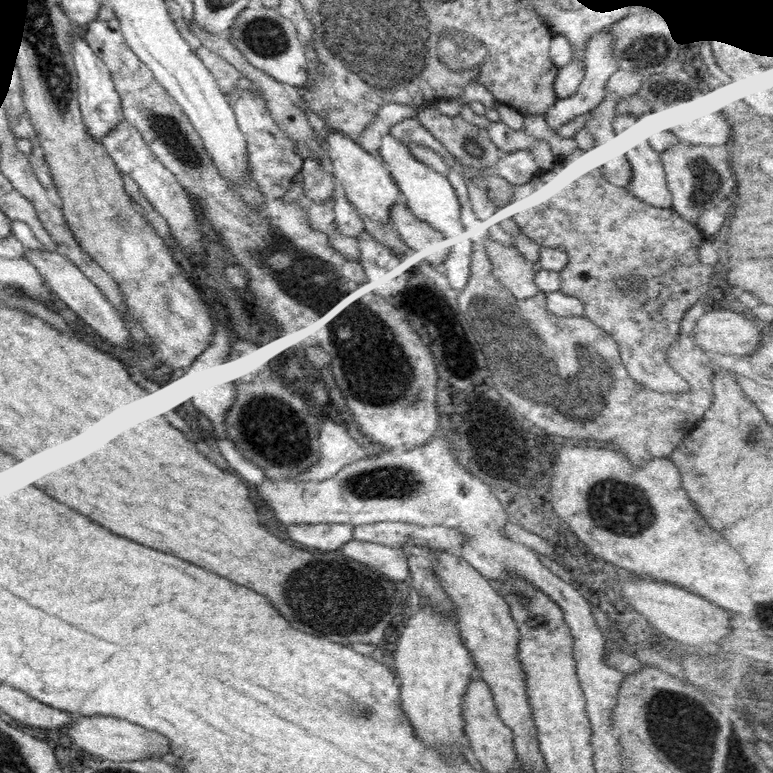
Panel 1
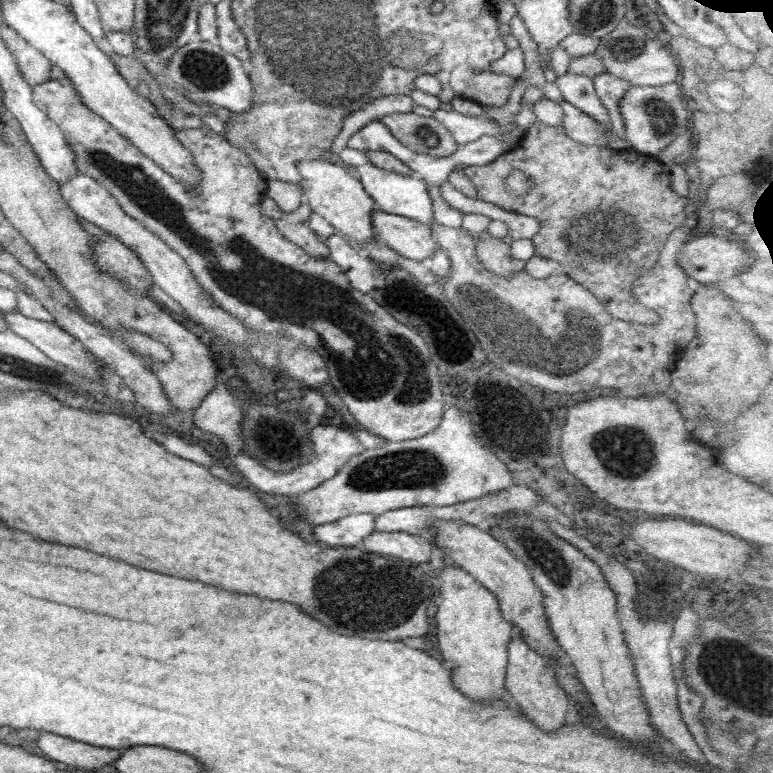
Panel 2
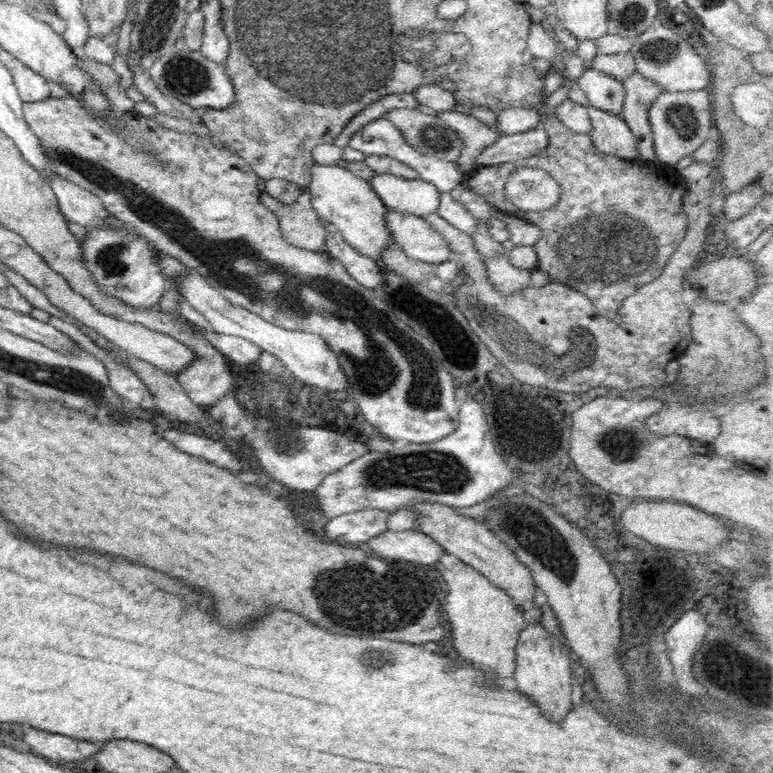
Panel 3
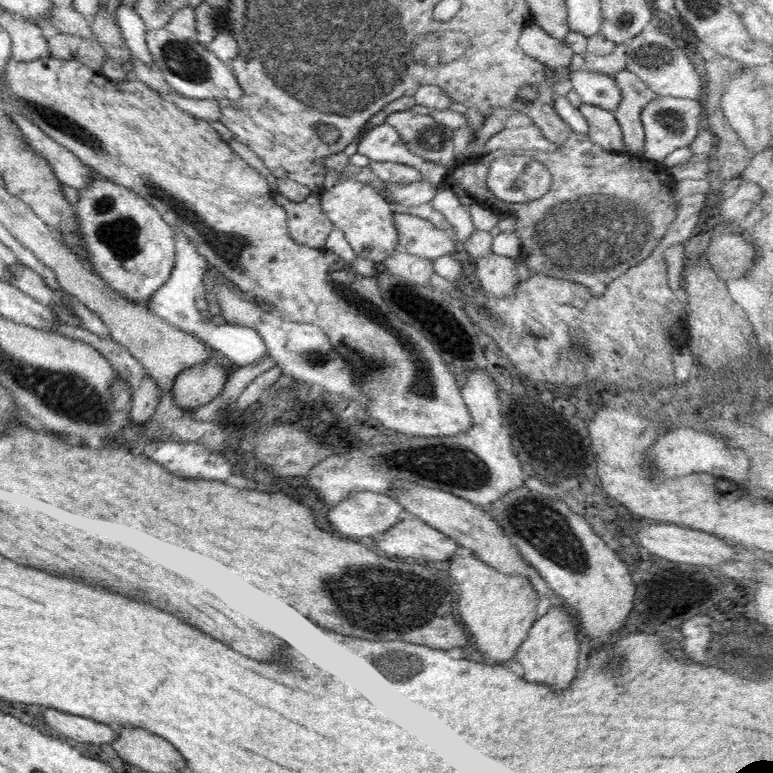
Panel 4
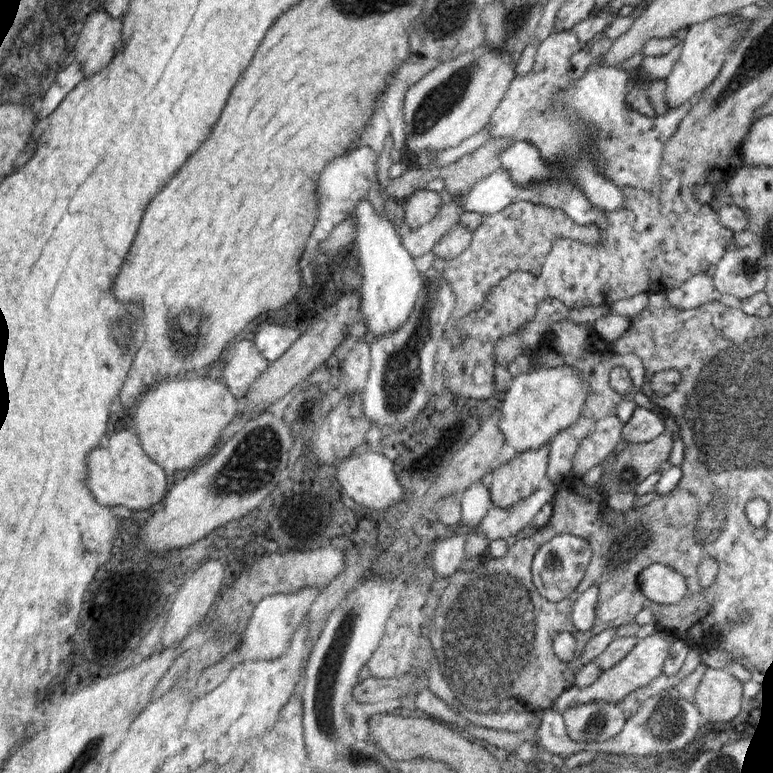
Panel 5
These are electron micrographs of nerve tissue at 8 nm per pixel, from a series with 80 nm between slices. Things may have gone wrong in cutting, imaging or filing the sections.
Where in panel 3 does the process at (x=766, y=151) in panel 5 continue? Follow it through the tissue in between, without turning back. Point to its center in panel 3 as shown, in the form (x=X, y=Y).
(x=31, y=87)

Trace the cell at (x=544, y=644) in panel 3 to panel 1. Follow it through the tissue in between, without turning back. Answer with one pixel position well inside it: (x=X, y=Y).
(x=493, y=742)

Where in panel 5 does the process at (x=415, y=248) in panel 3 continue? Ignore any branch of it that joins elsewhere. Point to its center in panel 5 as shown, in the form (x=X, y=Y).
(x=510, y=484)

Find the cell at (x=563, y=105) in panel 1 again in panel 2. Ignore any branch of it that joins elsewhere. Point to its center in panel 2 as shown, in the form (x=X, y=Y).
(x=548, y=18)

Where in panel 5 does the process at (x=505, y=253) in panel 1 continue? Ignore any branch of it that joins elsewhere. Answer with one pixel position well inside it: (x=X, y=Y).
(x=449, y=554)

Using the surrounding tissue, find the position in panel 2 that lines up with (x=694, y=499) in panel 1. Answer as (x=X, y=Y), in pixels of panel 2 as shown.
(x=698, y=429)

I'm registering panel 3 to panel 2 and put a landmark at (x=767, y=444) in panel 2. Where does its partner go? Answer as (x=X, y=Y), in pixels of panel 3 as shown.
(x=761, y=435)

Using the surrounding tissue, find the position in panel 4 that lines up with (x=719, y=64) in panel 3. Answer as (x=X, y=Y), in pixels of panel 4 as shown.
(x=706, y=74)

